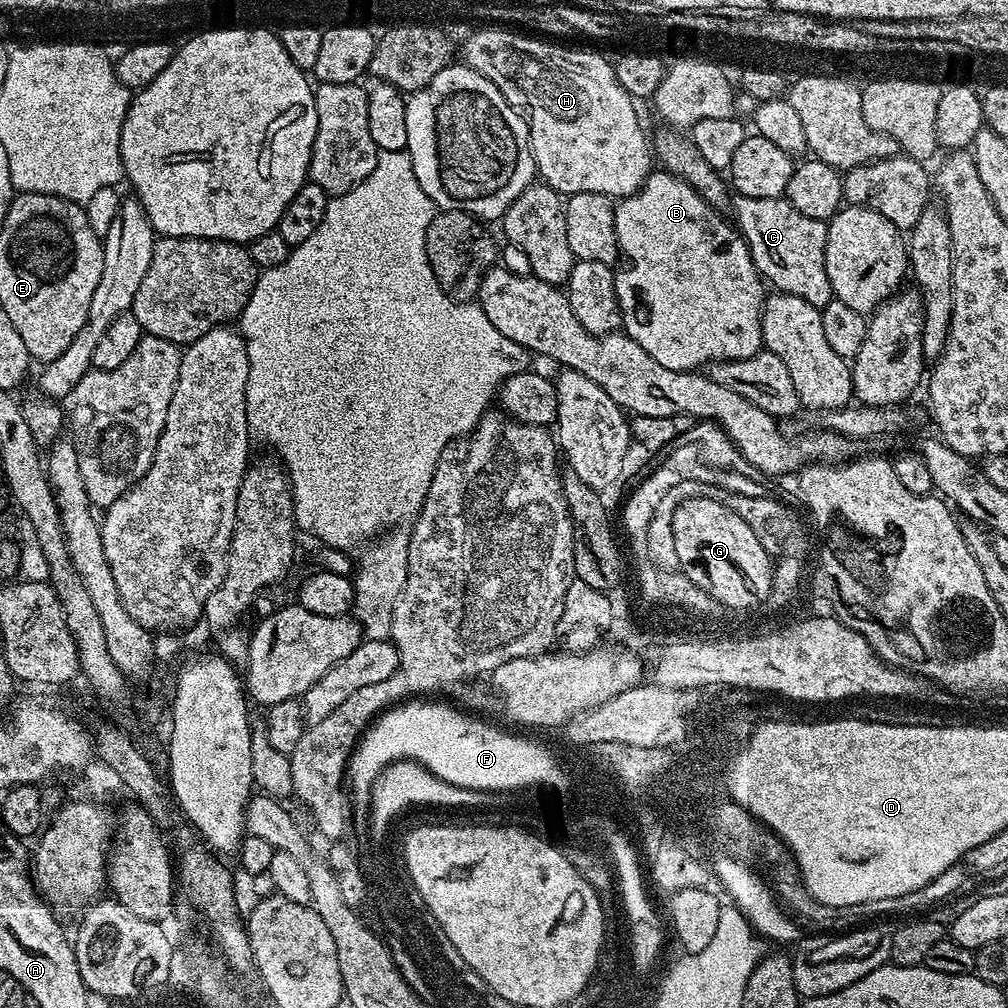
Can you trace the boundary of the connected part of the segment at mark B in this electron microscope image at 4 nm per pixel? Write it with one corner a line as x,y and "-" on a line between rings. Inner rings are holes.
653,170
646,178
643,186
634,195
625,196
616,204
617,247
622,253
623,259
624,256
628,259
628,265
616,272
616,293
620,303
622,328
627,336
638,342
638,346
642,346
642,350
646,350
646,354
650,354
650,358
662,362
662,366
666,366
670,370
691,372
703,369
705,366
721,360
750,358
754,353
761,351
764,343
760,314
764,311
764,301
766,299
765,281
754,266
752,255
744,237
729,221
728,225
720,216
723,215
717,209
711,208
692,184
689,184
680,176
675,176
672,172
663,170

